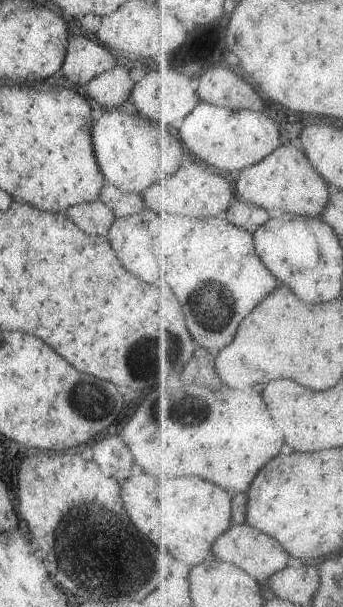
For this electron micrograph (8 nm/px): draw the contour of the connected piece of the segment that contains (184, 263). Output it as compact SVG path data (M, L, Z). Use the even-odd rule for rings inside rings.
M151 183L150 187L146 187L142 193L137 194L142 196L146 209L133 216L115 218L106 238L112 243L114 253L118 255L118 259L122 261L122 265L126 267L126 271L130 271L132 275L136 275L136 277L142 279L144 283L155 286L170 286L174 291L177 291L186 309L187 319L190 319L190 331L192 331L196 343L198 343L198 346L202 346L204 349L208 349L208 351L212 351L217 355L222 349L226 349L228 345L232 345L232 343L236 341L241 325L248 319L248 315L250 315L266 297L272 295L274 291L282 285L282 281L278 279L277 275L274 275L273 271L270 271L270 268L264 263L264 259L262 259L262 256L258 253L255 233L243 227L238 227L238 225L234 225L234 223L230 223L225 216L212 219L205 217L193 218L192 216L181 216L180 214L174 213L156 213L154 211L154 183Z

